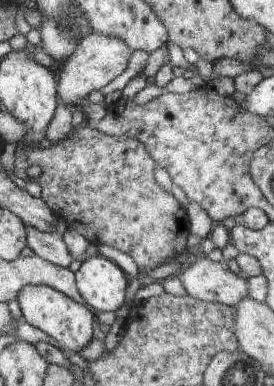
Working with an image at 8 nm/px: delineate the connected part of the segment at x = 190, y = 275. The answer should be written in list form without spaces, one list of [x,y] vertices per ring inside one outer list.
[[[209,257],[195,260],[176,276],[193,299],[235,306],[249,295],[248,278],[232,272],[227,263],[213,262]]]

